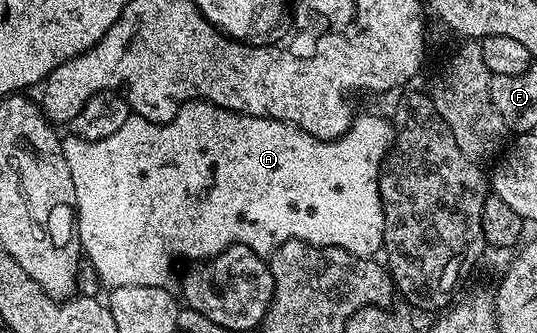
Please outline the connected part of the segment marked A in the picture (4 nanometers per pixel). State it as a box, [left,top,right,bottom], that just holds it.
[61,99,394,290]

